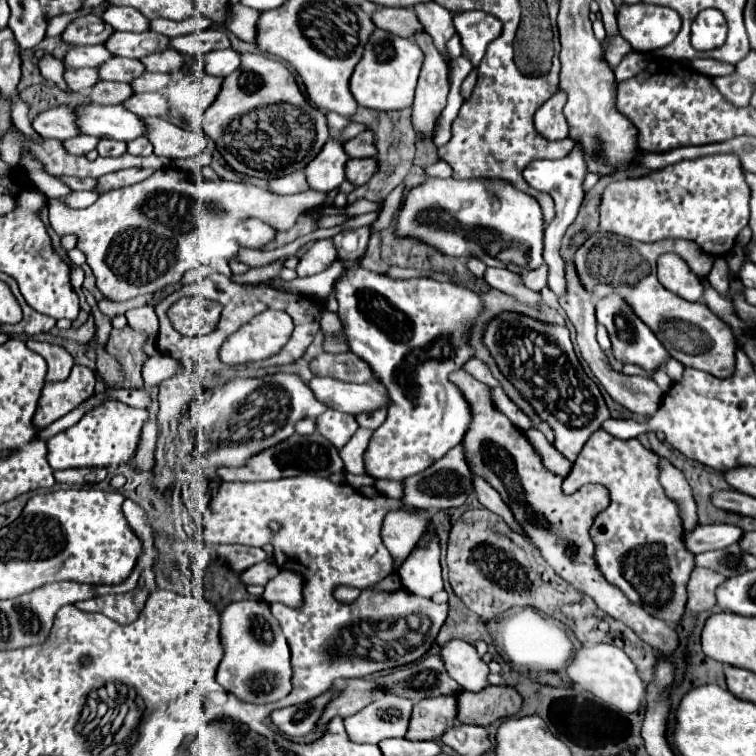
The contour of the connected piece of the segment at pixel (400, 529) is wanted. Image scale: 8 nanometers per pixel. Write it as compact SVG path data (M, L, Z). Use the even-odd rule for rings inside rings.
M404 509L392 511L382 523L382 541L386 549L394 555L395 571L398 572L408 551L420 539L420 533L426 529L428 521L424 511L420 509Z

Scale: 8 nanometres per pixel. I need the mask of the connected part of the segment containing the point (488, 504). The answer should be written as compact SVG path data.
M478 477L474 479L472 489L474 489L474 495L478 497L478 501L480 501L486 509L494 511L496 515L502 515L502 517L506 519L506 523L510 523L510 527L514 527L514 529L518 531L518 523L514 523L514 517L510 515L510 509L506 507L506 503L500 499L498 491L494 491L484 479L478 479Z

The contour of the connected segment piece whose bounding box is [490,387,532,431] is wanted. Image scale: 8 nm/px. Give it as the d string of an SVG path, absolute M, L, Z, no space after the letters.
M492 387L490 389L490 395L494 397L492 399L492 403L518 427L518 429L522 429L522 431L526 431L526 429L530 429L532 425L530 425L530 419L504 395L504 391L500 389L500 387Z

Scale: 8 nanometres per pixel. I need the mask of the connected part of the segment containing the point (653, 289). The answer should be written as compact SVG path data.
M596 231L574 255L574 267L576 267L576 273L580 277L580 283L582 287L588 291L588 293L594 293L596 289L600 289L600 297L606 297L606 295L618 295L622 297L630 309L634 311L634 315L638 319L642 319L654 333L656 337L660 339L660 343L668 349L668 353L678 359L684 367L692 367L692 369L702 369L714 377L732 377L734 375L734 369L736 369L736 349L738 349L738 339L732 335L732 329L718 317L714 315L704 303L690 303L690 301L684 301L680 297L676 297L674 293L666 291L658 279L656 279L656 261L662 253L676 253L683 258L693 272L698 276L706 277L711 271L714 257L705 253L700 247L693 241L683 239L664 239L664 241L658 241L658 243L640 243L640 241L632 241L632 239L626 239L626 237L620 237L620 235L614 235L614 233L604 233L604 231Z

